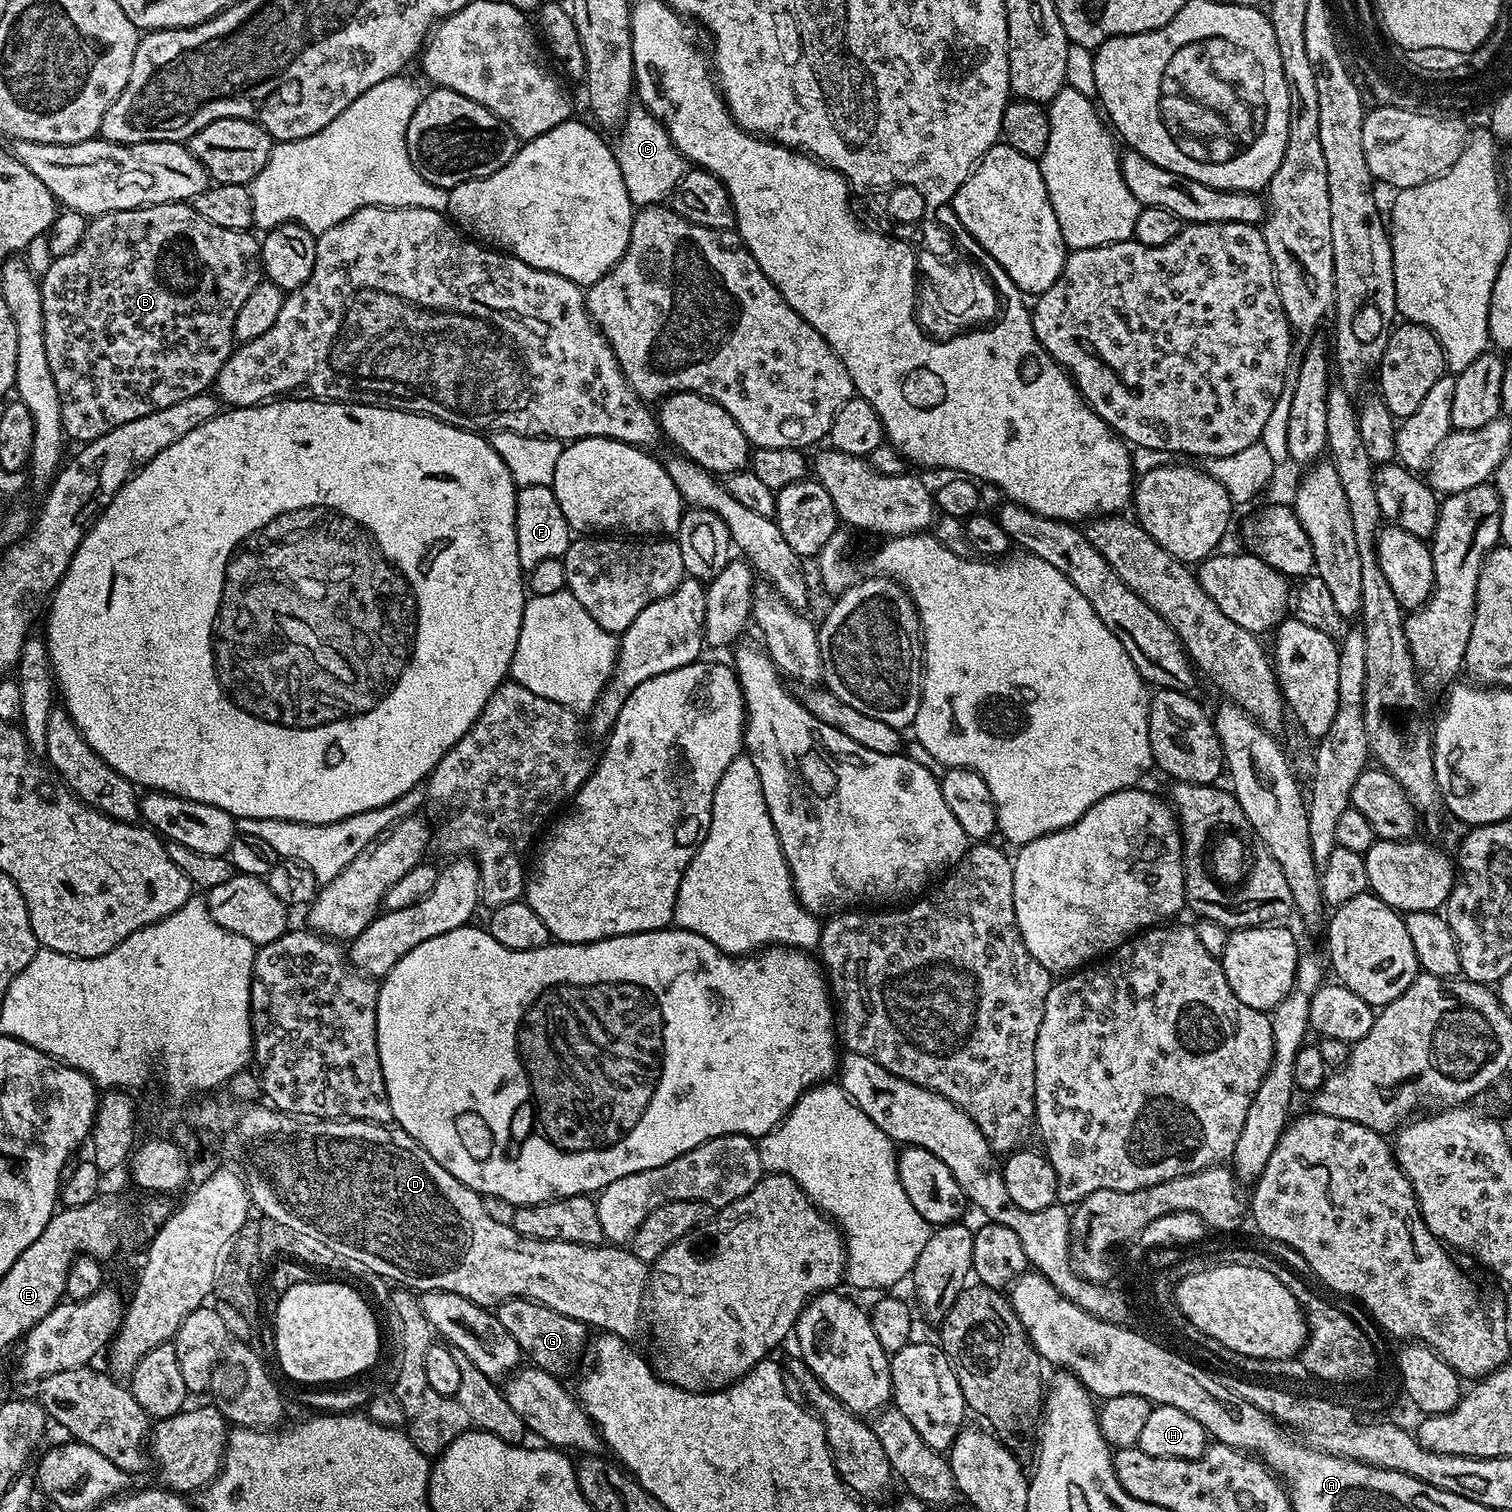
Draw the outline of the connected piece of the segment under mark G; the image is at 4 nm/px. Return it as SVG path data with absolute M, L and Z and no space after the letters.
M506 1300L502 1304L495 1305L494 1311L498 1322L514 1334L514 1342L518 1342L521 1353L528 1356L533 1365L553 1374L561 1374L567 1368L575 1366L584 1347L589 1347L590 1329L588 1325L578 1322L574 1318L566 1318L566 1314L558 1314L550 1310L545 1304L538 1304L535 1300Z

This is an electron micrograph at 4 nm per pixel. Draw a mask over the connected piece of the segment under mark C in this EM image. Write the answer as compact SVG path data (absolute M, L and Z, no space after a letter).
M636 106L623 120L618 135L620 137L614 140L616 161L622 170L622 182L626 182L626 190L633 205L647 206L667 201L676 189L676 184L684 177L686 161L663 124L643 106Z

